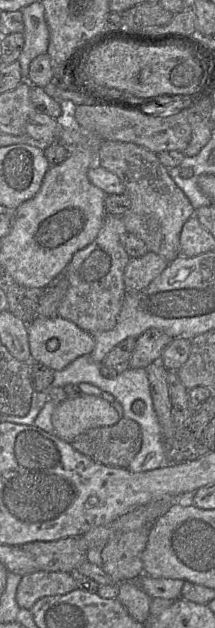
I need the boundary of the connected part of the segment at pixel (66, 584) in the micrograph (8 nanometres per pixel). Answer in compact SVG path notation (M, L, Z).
M36 571L22 576L16 601L20 608L30 610L42 597L63 595L76 588L76 581L69 572Z

